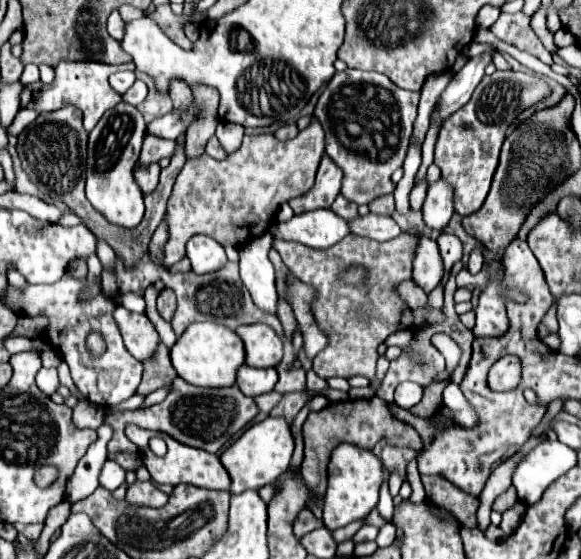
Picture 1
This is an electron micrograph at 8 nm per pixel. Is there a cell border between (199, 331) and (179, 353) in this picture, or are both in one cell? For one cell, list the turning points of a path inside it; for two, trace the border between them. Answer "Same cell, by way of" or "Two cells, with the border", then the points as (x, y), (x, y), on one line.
Same cell, by way of (195, 347)

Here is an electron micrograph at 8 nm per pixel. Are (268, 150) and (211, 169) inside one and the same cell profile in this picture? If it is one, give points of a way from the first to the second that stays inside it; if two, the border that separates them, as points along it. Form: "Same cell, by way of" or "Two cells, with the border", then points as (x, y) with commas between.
Same cell, by way of (244, 174)

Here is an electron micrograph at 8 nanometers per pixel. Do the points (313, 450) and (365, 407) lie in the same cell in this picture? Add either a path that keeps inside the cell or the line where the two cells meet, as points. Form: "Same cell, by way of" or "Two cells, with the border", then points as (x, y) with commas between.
Same cell, by way of (337, 424)

